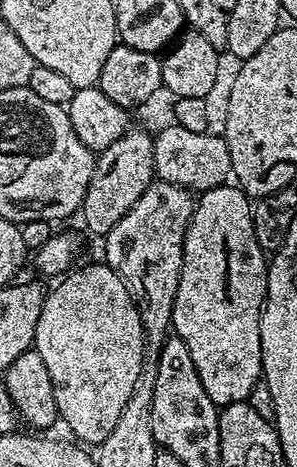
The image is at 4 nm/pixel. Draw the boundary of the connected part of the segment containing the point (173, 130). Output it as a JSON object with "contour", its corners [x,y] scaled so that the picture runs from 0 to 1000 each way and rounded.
{"contour":[[[593,263],[566,266],[515,293],[515,349],[532,385],[606,396],[633,409],[680,409],[754,394],[781,377],[771,315],[754,293],[707,283],[653,285]]]}

